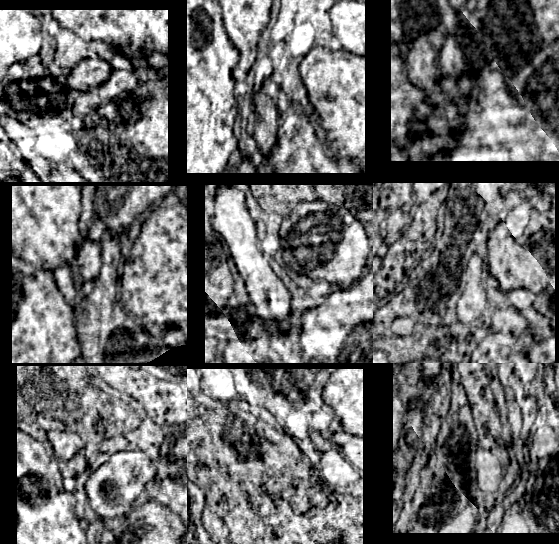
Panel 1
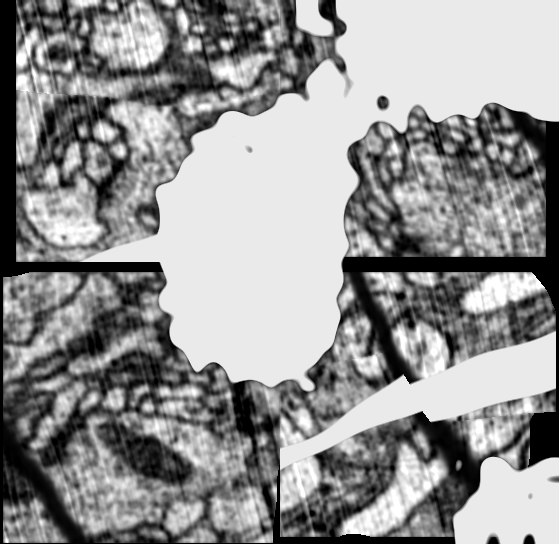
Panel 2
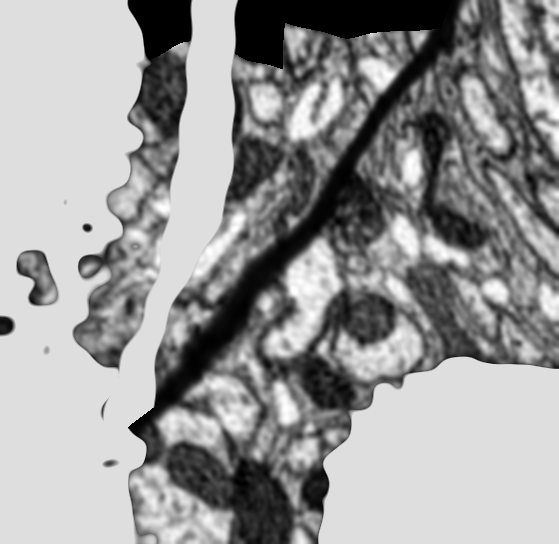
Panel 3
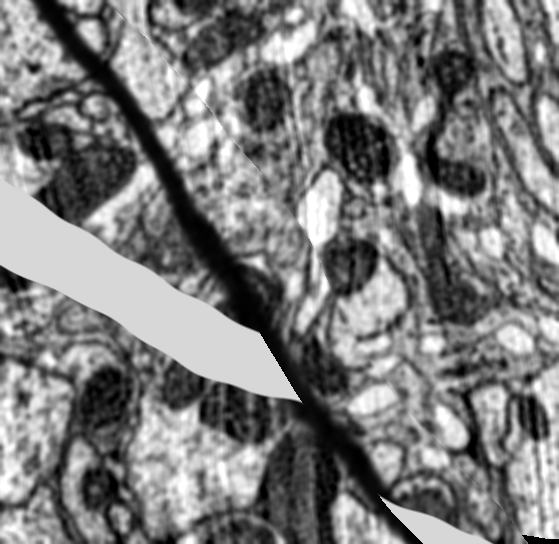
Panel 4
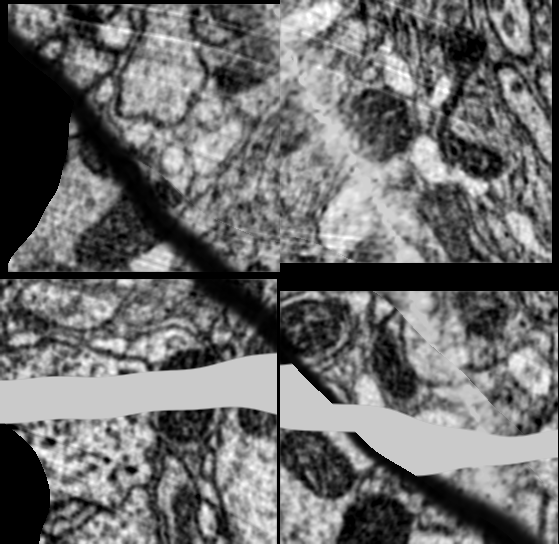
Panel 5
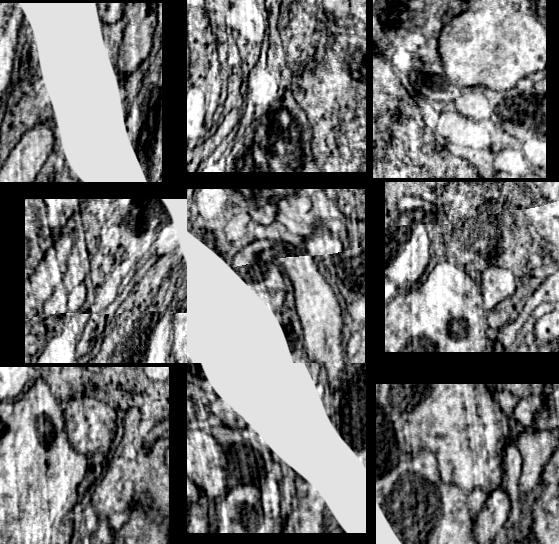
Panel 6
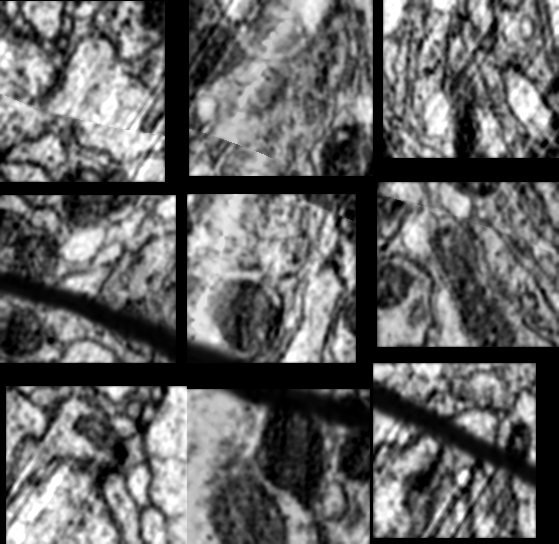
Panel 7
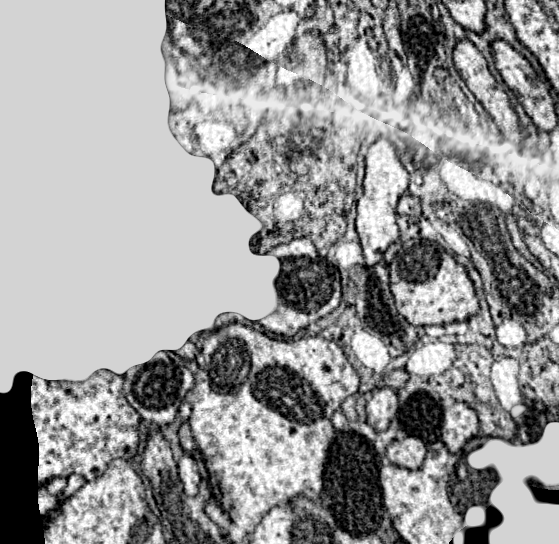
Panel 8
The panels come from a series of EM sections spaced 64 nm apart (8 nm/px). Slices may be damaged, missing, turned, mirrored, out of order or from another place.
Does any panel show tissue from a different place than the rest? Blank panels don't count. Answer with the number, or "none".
2

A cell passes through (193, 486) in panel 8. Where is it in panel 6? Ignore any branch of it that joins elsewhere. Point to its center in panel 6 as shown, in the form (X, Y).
(495, 514)

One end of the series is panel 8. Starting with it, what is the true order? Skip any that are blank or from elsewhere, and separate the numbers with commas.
8, 5, 4, 3, 1, 7, 6

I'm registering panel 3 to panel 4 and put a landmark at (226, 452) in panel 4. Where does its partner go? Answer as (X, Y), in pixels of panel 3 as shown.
(203, 516)

